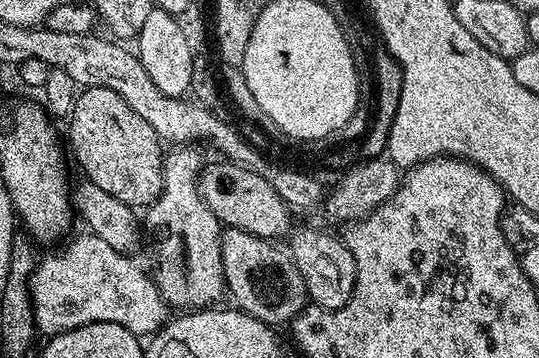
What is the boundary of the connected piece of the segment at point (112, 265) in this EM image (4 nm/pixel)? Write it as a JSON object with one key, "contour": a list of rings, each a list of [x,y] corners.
{"contour":[[[91,233],[83,234],[73,234],[63,244],[65,247],[61,251],[50,252],[45,259],[43,256],[36,264],[28,290],[32,292],[32,308],[36,314],[37,332],[41,336],[51,337],[70,329],[78,329],[82,325],[113,323],[122,325],[122,329],[130,329],[130,333],[138,337],[155,336],[170,319],[168,302],[162,297],[155,278],[149,272],[147,275],[132,260],[131,254],[110,249],[110,245],[102,241],[102,237]]]}

